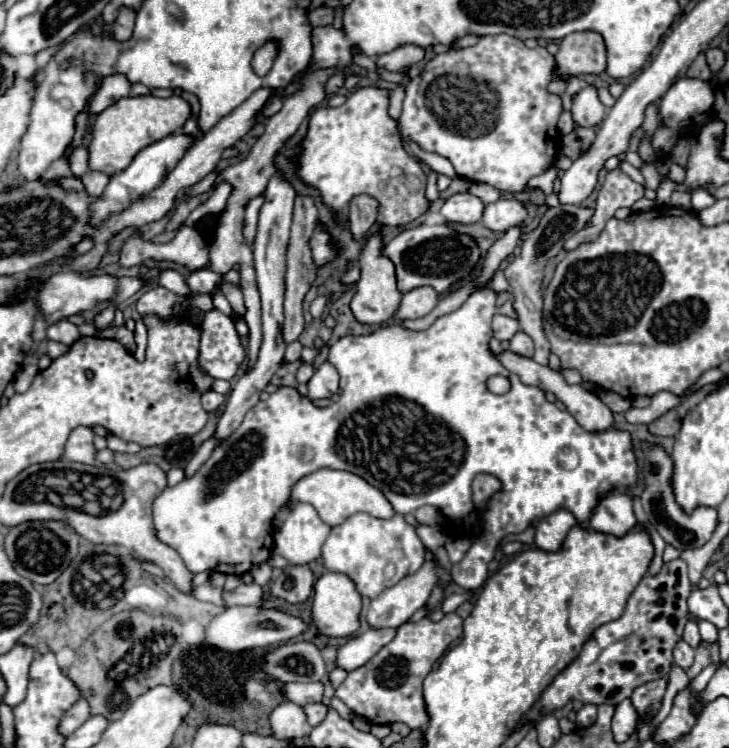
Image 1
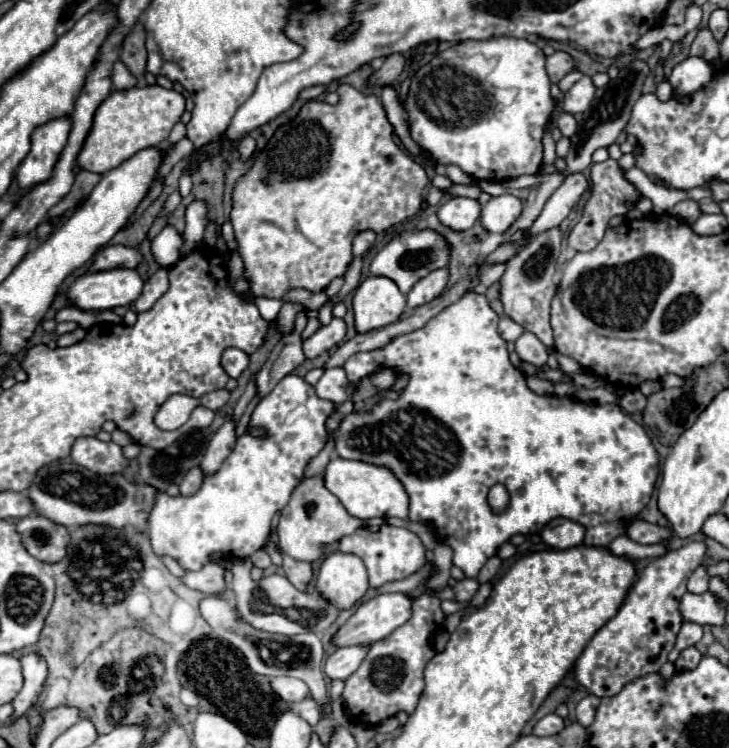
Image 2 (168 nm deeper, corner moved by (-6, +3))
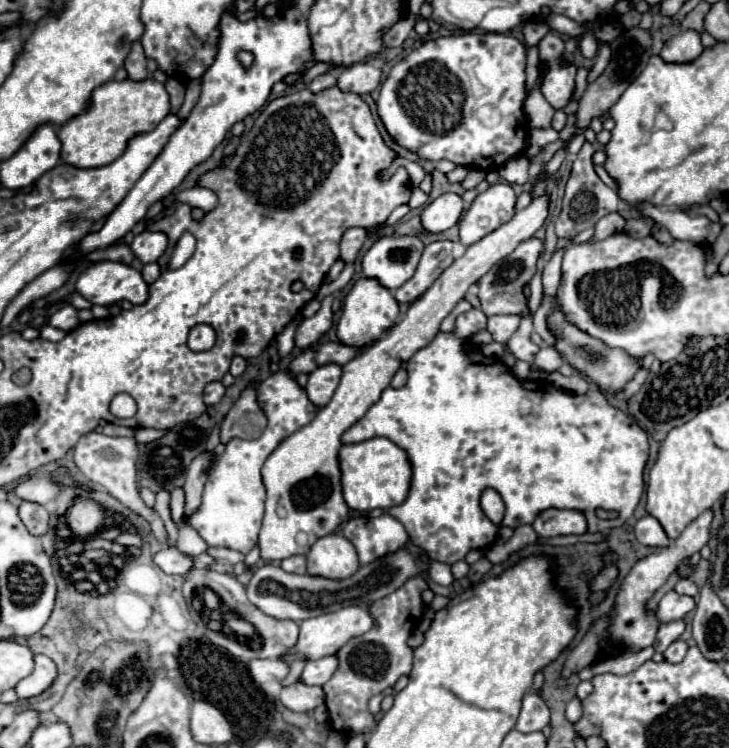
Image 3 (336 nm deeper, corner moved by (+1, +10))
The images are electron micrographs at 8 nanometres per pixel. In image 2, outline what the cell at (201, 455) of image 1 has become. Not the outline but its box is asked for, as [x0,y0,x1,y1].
[180,467,202,495]

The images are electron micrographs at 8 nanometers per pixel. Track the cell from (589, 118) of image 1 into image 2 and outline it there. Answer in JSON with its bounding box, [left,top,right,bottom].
[562,75,594,115]

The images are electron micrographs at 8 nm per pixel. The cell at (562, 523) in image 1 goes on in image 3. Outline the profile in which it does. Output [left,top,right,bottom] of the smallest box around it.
[533,510,587,538]

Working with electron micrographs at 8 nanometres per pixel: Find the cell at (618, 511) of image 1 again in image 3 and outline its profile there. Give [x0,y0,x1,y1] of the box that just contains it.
[635,514,671,548]

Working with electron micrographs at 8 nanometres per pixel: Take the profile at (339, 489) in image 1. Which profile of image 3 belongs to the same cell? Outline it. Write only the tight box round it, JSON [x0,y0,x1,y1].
[339,438,411,512]

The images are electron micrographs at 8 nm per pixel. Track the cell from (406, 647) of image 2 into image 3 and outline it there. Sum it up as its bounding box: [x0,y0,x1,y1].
[323,576,429,732]

